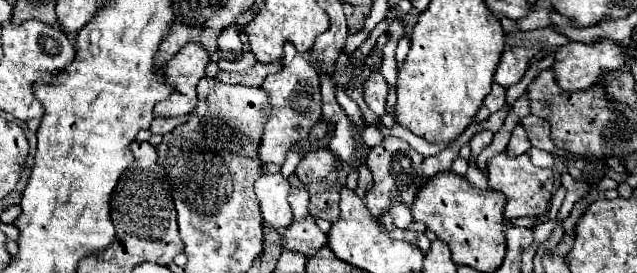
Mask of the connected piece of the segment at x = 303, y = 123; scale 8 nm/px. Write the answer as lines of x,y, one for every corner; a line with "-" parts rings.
285,43
285,57
283,57
283,69
279,73
273,73
265,79
263,87
271,95
273,111
269,115
269,121
265,123
261,147
259,147
259,159
261,163
275,163
283,165
285,155
289,147
301,139
309,137
309,131
319,123
321,119
321,91
319,91
319,73
315,67
295,49
293,43

